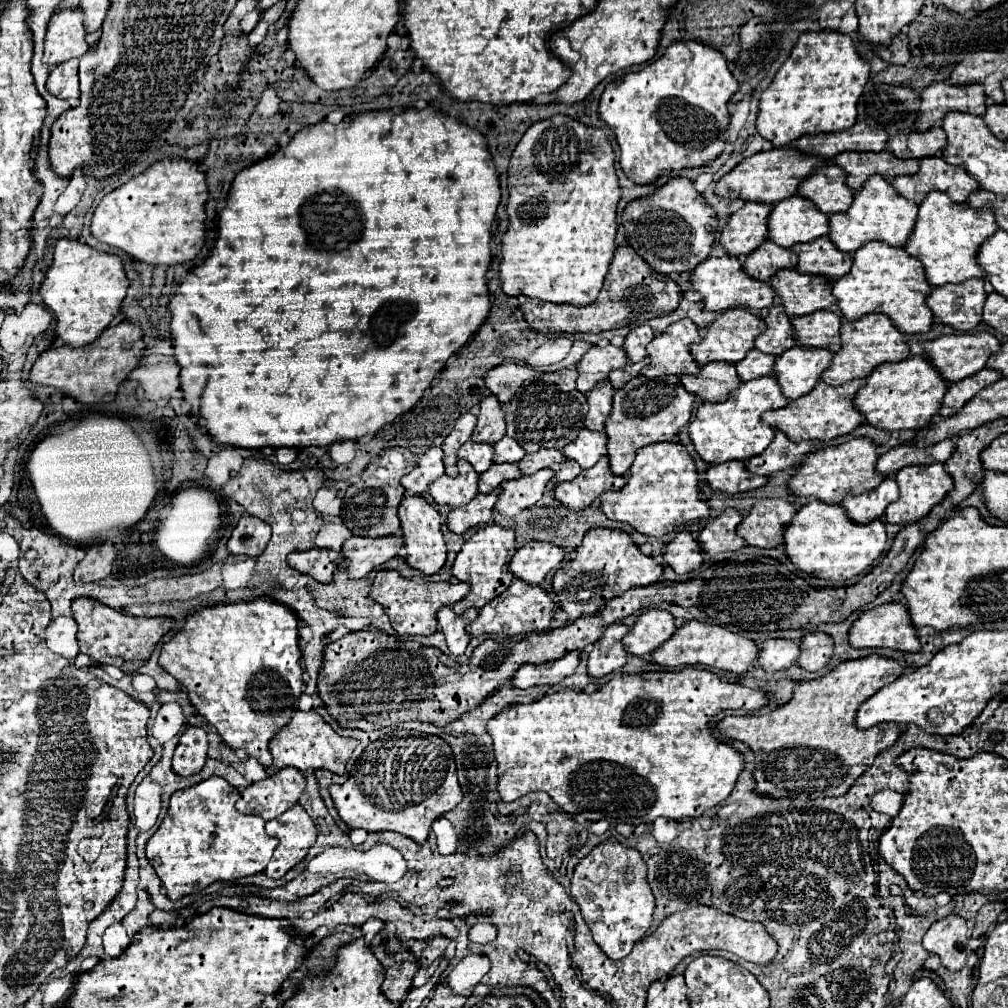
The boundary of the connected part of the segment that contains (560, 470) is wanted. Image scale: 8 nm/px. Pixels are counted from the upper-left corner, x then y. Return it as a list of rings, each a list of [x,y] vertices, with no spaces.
[[[566,460],[564,464],[560,464],[560,466],[556,468],[556,474],[554,474],[554,484],[570,482],[570,480],[572,480],[572,478],[576,478],[580,472],[582,472],[582,468],[580,468],[576,462]]]

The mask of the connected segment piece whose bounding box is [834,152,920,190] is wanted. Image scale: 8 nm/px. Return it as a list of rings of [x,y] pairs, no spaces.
[[[844,152],[838,154],[834,162],[848,174],[846,184],[852,190],[860,190],[866,178],[874,174],[894,180],[902,174],[916,174],[920,168],[918,160],[902,160],[888,152]]]

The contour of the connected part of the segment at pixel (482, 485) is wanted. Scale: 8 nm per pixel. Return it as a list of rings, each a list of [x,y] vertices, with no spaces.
[[[492,464],[486,472],[480,474],[478,480],[478,490],[482,494],[490,494],[492,490],[496,490],[502,482],[506,480],[516,480],[520,478],[522,472],[518,468],[518,464]]]

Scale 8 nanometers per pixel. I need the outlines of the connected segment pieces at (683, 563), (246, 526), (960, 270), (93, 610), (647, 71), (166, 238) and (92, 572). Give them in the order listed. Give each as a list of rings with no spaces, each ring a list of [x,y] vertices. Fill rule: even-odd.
[[[678,532],[666,546],[664,560],[676,574],[688,574],[702,566],[704,552],[690,532]]]
[[[242,516],[228,540],[230,554],[244,554],[256,558],[264,552],[270,540],[270,526],[254,516]]]
[[[930,192],[926,196],[926,200],[920,204],[920,214],[916,220],[916,228],[906,244],[906,252],[914,258],[918,258],[924,264],[926,270],[926,278],[932,286],[944,286],[948,282],[964,282],[968,278],[986,278],[986,272],[982,270],[982,266],[976,264],[976,254],[982,246],[982,242],[986,242],[988,236],[992,236],[998,230],[996,224],[996,216],[994,210],[990,208],[970,208],[966,204],[958,204],[952,202],[948,198],[948,194],[944,192]]]
[[[76,598],[72,602],[72,612],[78,624],[80,652],[98,664],[112,664],[122,670],[132,668],[132,664],[138,668],[138,664],[146,662],[160,638],[174,626],[172,618],[136,618],[102,606],[102,602],[94,602],[90,598]]]
[[[680,40],[666,48],[666,54],[640,72],[630,72],[618,86],[606,86],[600,98],[600,118],[612,128],[620,146],[620,166],[636,184],[652,184],[670,170],[706,166],[724,150],[724,132],[730,126],[728,100],[738,90],[738,82],[728,70],[728,60],[714,48],[694,40]]]
[[[162,158],[152,166],[148,166],[142,174],[134,176],[132,180],[128,180],[126,184],[122,184],[120,188],[112,190],[102,198],[92,216],[92,234],[104,244],[124,250],[138,262],[146,262],[152,266],[182,264],[194,260],[206,244],[206,226],[204,226],[206,200],[208,200],[206,176],[198,170],[196,162],[184,158]]]
[[[96,542],[86,550],[86,556],[78,562],[74,570],[74,582],[98,582],[112,572],[112,562],[116,558],[112,542]]]

